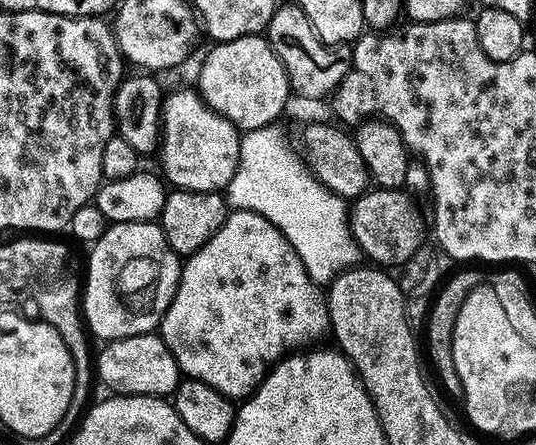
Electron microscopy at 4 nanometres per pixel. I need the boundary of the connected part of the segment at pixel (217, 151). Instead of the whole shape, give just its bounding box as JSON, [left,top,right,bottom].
[159,91,242,193]

